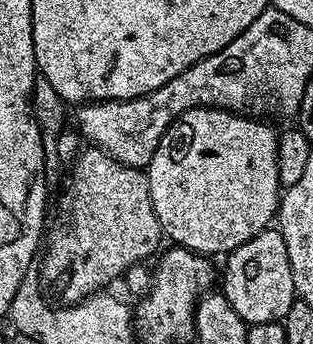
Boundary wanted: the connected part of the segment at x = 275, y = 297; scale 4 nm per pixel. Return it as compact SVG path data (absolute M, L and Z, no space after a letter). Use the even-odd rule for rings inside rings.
M280 228L265 229L255 239L247 239L243 247L234 249L224 258L225 286L223 292L227 303L239 311L250 326L255 323L284 322L291 303L297 297L295 279L291 275L291 259L287 259L287 243Z

